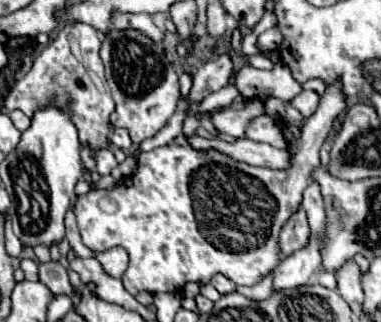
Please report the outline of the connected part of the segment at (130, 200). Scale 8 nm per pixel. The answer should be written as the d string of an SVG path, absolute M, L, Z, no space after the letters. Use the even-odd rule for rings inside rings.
M335 83L331 87L327 87L321 103L319 103L319 109L305 121L305 125L301 127L301 137L297 141L293 141L289 145L289 153L291 153L291 169L283 169L283 171L267 171L265 167L253 167L253 165L247 165L247 163L239 163L227 155L221 155L217 151L195 151L191 149L189 145L165 145L165 147L157 147L153 151L145 151L141 153L141 159L139 161L139 167L135 171L135 175L131 175L129 179L117 183L113 189L109 191L101 191L101 189L91 189L87 195L81 195L73 207L75 215L77 215L77 225L79 225L79 233L81 233L81 239L83 243L93 249L93 251L107 251L111 247L123 247L127 253L129 253L129 267L127 267L127 273L123 275L123 285L125 289L131 293L131 295L137 295L139 291L149 291L149 293L159 293L159 291L175 291L179 293L183 289L183 285L187 281L195 281L195 283L209 283L211 277L215 273L221 273L225 277L229 277L235 285L243 285L243 287L251 287L255 283L259 283L267 273L271 273L275 269L275 265L279 263L279 255L277 255L277 239L279 239L279 231L281 227L285 225L285 221L299 209L301 205L301 193L305 191L305 187L309 185L309 177L307 173L311 173L311 169L315 169L315 165L321 165L319 161L319 149L321 145L325 143L329 131L331 131L331 125L333 125L333 119L343 113L347 109L345 105L345 95L341 93L341 85ZM101 195L109 197L111 201L115 201L115 207L101 207Z

